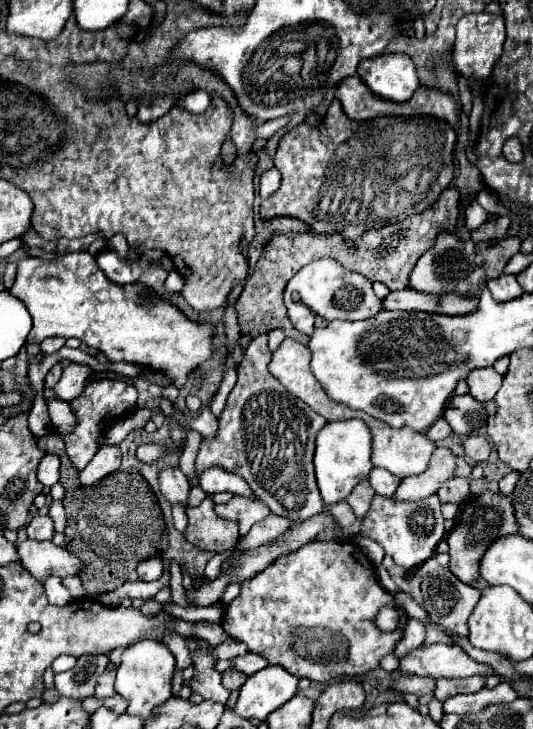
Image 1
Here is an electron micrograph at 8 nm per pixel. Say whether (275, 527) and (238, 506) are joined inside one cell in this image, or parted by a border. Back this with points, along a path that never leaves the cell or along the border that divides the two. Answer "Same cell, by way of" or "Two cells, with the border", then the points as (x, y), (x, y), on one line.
Two cells, with the border (240, 537), (245, 537), (255, 523), (258, 523), (261, 519), (266, 519), (272, 514)

